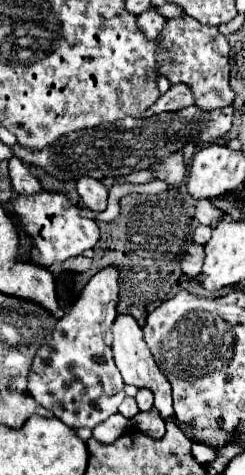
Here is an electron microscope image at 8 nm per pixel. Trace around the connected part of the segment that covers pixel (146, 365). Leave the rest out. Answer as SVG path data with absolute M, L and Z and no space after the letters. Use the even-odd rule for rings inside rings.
M118 314L114 320L114 326L112 326L112 334L114 334L114 344L112 344L114 362L116 362L118 370L122 372L124 382L134 384L138 388L150 388L154 392L154 408L160 412L160 416L162 418L174 418L170 382L160 372L160 368L156 366L156 360L152 358L152 352L148 350L146 342L142 340L142 330L140 330L138 322L130 314Z

